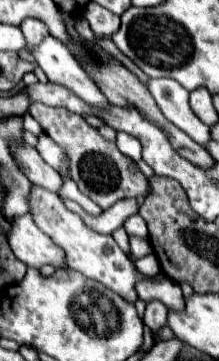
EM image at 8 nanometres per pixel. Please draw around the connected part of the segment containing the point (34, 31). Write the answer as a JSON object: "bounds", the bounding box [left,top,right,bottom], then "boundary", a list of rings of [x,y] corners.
{"bounds":[20,19,48,47],"boundary":[[[26,19],[22,25],[20,25],[22,33],[24,33],[24,39],[28,43],[28,47],[38,47],[44,37],[48,37],[48,29],[44,27],[44,23],[40,23],[38,19]]]}

